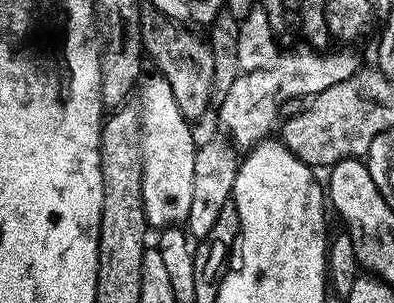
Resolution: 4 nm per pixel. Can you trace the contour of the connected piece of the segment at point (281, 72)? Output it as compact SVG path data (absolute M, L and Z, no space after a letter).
M310 47L295 49L292 53L284 52L276 57L275 64L268 69L240 72L239 77L233 80L225 101L217 109L219 121L223 124L222 132L236 150L246 151L260 141L270 138L271 128L275 125L275 112L286 101L291 101L294 97L314 98L316 93L333 87L333 83L345 83L345 79L359 72L361 62L358 55L350 53L347 50L350 48L347 47L335 48L330 51L320 51Z

